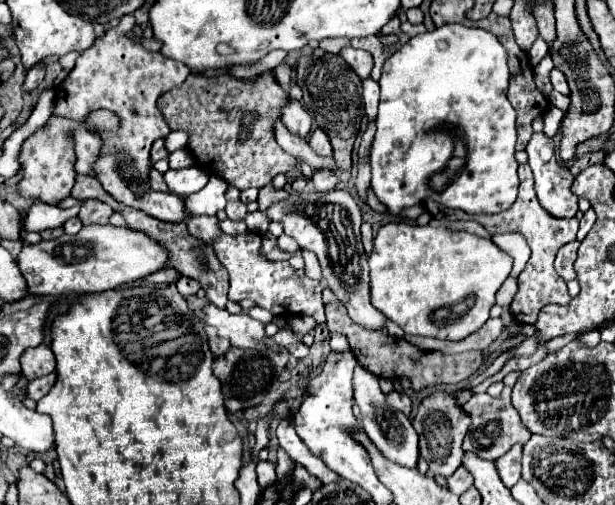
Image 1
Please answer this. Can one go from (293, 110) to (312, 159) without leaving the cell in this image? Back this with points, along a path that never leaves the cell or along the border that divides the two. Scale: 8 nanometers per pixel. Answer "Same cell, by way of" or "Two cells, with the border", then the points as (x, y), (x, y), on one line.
Two cells, with the border (279, 119), (283, 123), (285, 123), (286, 128), (288, 128), (289, 131), (293, 131), (294, 134), (297, 134), (298, 136), (307, 139)

